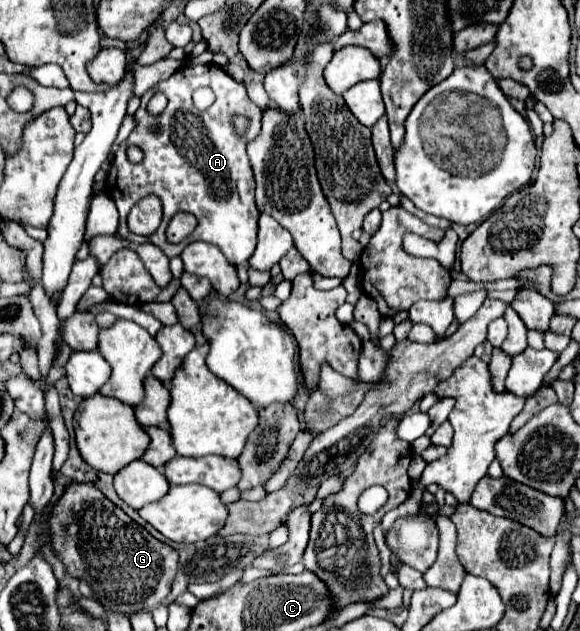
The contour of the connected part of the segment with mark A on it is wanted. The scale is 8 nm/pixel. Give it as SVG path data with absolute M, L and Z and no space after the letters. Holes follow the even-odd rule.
M215 64L187 66L165 82L153 86L143 98L135 112L135 128L125 142L121 142L113 172L109 170L105 178L105 194L111 196L119 210L119 236L133 242L151 240L163 250L167 258L179 256L181 250L195 240L205 240L221 248L225 258L237 266L247 264L257 244L257 220L259 210L255 206L255 182L253 170L245 146L261 130L261 108L257 108L241 82L235 82L227 72ZM197 88L211 88L215 92L215 102L207 110L197 110L193 106L193 92ZM155 92L165 92L169 98L167 108L159 116L147 112L147 102ZM233 116L245 116L249 128L245 134L237 134L233 126ZM137 146L143 150L145 158L139 164L129 162L127 148ZM145 196L157 196L163 204L163 222L151 238L137 236L127 228L127 214ZM177 212L191 212L197 218L197 228L179 244L171 244L165 236L167 224Z

